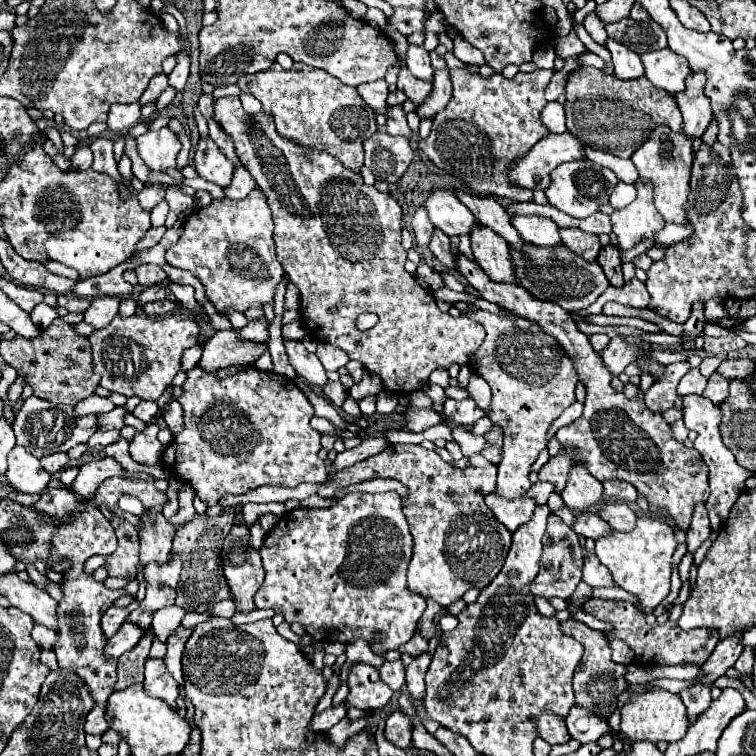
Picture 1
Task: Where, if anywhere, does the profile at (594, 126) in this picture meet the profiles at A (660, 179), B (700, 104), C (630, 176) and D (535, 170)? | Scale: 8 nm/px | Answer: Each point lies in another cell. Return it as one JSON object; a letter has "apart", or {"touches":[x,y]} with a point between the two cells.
{"A":{"touches":[650,134]},"B":{"touches":[679,110]},"C":{"touches":[607,151]},"D":{"touches":[576,137]}}

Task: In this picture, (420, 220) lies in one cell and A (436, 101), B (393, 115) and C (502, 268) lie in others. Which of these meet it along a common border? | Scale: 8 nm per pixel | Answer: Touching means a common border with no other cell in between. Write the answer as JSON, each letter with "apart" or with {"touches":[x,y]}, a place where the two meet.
{"A":"apart","B":"apart","C":"apart"}

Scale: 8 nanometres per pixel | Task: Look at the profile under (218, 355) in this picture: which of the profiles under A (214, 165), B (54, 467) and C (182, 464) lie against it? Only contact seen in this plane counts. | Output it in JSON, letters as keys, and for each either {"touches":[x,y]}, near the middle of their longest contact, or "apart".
{"A":"apart","B":"apart","C":{"touches":[204,370]}}

